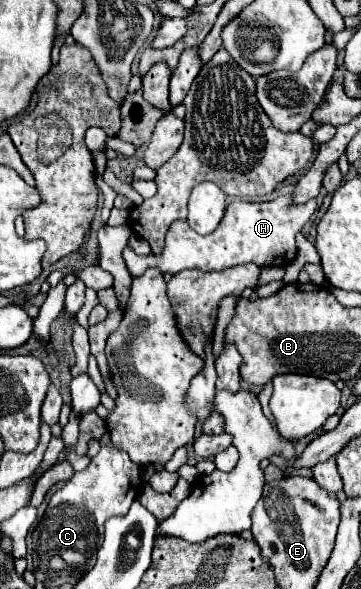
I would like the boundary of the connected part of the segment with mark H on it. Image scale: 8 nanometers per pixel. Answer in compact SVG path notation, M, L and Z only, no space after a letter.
M294 193L280 195L278 199L266 203L234 201L228 205L218 229L210 235L198 235L186 219L178 219L172 223L166 235L164 251L160 255L138 255L130 245L126 245L122 255L132 277L142 275L148 267L158 267L168 275L176 275L184 269L224 271L242 263L254 263L258 267L288 267L298 253L296 235L302 231L314 211L316 199L296 205Z

